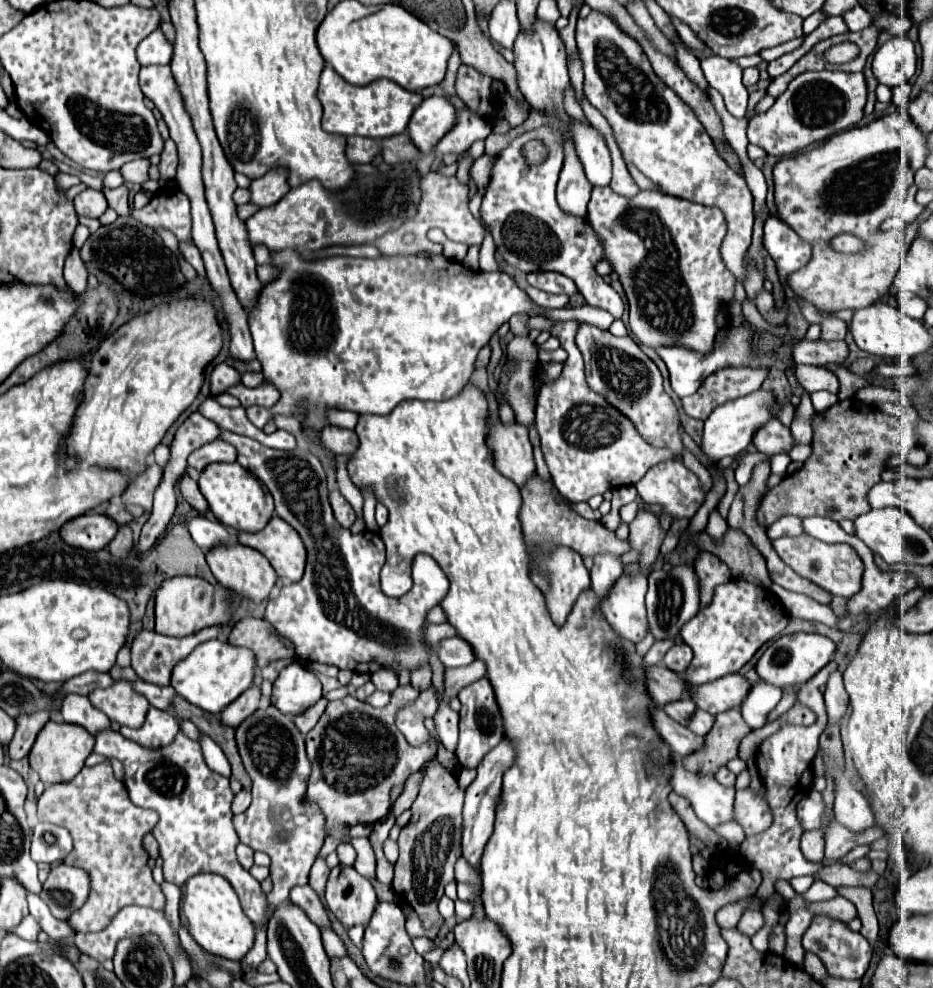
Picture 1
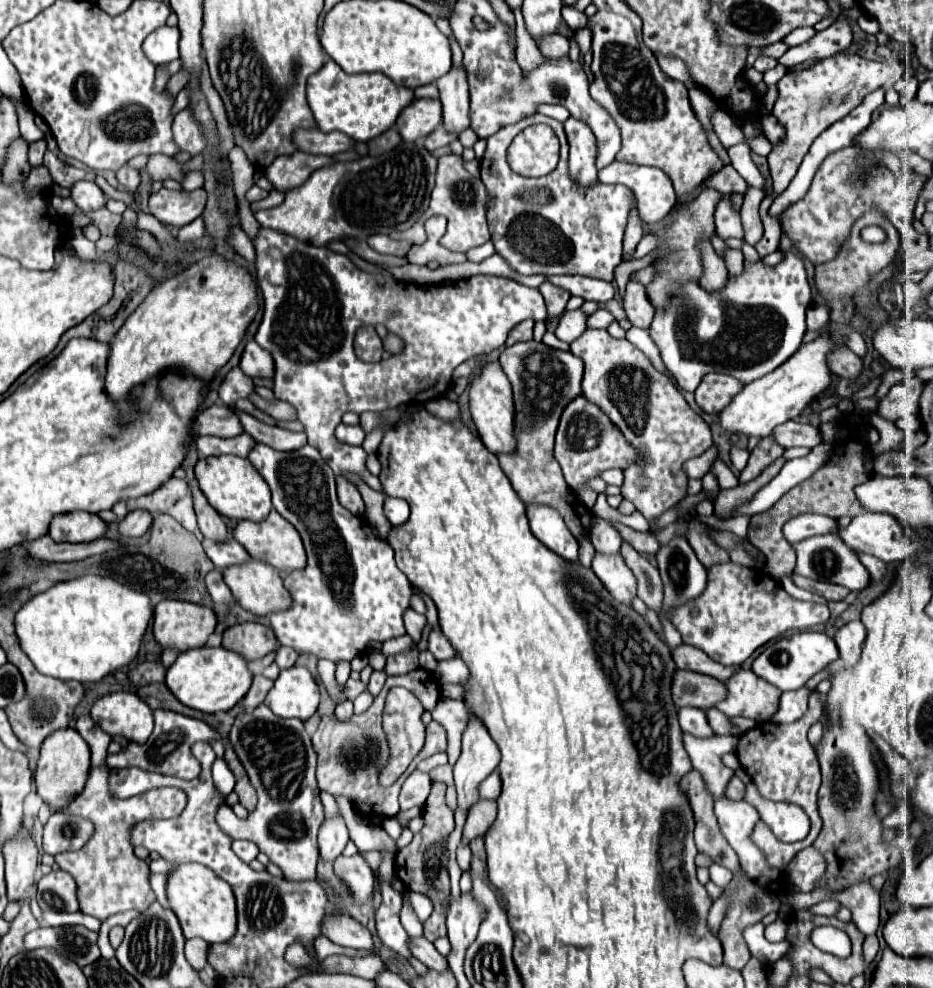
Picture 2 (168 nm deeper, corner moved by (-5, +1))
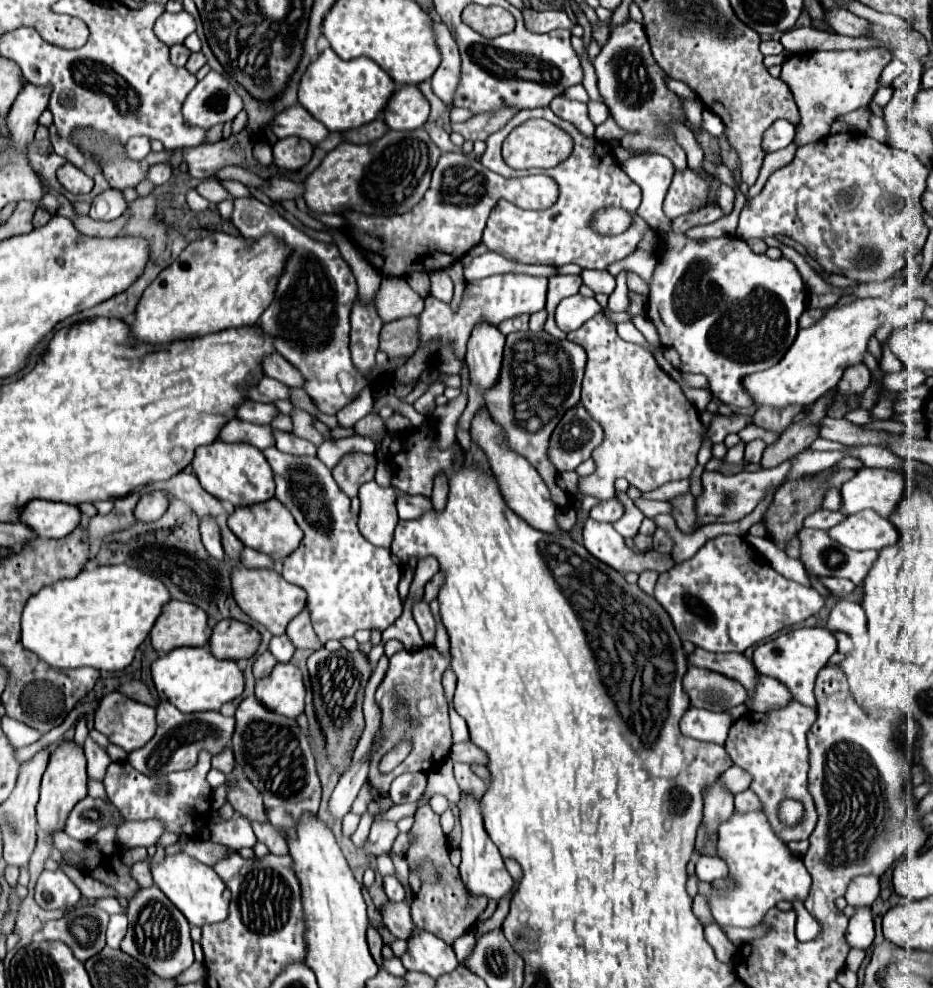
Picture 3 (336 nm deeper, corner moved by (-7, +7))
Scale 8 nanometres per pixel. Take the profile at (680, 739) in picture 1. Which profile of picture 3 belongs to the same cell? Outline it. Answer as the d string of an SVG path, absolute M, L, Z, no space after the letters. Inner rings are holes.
M717 781L715 787L709 787L705 791L705 813L701 825L705 827L707 835L717 837L719 825L725 823L733 813L733 795L727 795L727 791L723 791L721 787L721 781Z

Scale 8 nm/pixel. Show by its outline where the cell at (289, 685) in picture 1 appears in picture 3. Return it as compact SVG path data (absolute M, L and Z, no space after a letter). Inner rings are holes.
M277 663L271 675L255 681L255 697L277 715L297 717L305 707L301 671L291 663Z

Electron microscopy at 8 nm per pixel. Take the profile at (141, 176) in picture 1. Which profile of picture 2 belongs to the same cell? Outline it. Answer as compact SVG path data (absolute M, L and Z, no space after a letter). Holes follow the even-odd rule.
M151 155L147 165L145 165L145 171L151 177L151 181L163 181L163 179L169 179L169 177L175 179L175 181L181 181L183 179L181 167L183 167L181 163L173 161L167 155Z

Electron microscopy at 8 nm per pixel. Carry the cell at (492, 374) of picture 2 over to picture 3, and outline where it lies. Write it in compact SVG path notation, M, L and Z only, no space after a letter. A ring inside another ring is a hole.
M481 321L471 331L467 343L467 367L471 381L485 393L499 379L505 335L487 321Z

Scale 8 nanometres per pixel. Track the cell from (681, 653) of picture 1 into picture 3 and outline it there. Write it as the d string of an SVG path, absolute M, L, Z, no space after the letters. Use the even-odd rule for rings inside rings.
M695 649L689 661L697 667L711 669L729 679L739 681L749 693L755 689L759 679L759 671L755 669L753 661L749 661L743 653L709 653L703 649Z

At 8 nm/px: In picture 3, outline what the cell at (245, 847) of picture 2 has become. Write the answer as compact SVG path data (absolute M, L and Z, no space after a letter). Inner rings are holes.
M235 813L235 817L227 819L227 821L207 823L201 837L209 839L213 843L223 843L223 845L231 847L233 851L239 851L243 847L253 847L257 843L249 819L245 819L243 815L237 815L237 813Z

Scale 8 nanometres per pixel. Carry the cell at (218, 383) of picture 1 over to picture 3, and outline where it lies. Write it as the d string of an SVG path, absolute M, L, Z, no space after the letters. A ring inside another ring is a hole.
M263 377L255 387L249 389L249 399L261 403L273 403L277 399L289 399L289 387L271 377Z

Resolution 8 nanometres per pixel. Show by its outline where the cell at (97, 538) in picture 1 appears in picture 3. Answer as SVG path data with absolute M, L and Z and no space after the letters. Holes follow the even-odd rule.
M35 499L19 511L19 521L39 537L59 539L81 523L81 511L75 505Z

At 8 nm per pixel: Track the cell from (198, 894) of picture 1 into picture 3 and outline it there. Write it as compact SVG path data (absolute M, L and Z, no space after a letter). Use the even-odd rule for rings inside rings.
M177 853L177 855L165 855L161 863L151 865L151 875L155 885L187 917L191 925L203 927L205 923L217 923L227 917L231 893L225 889L225 883L219 879L213 867L203 865L185 853Z

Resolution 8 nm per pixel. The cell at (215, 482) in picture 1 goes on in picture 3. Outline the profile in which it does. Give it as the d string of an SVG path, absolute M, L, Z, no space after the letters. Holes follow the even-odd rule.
M213 441L209 445L203 445L195 451L193 469L207 493L211 493L221 501L231 501L235 507L261 503L275 495L273 471L265 461L265 455L257 447L251 447L247 443L227 445L223 441Z

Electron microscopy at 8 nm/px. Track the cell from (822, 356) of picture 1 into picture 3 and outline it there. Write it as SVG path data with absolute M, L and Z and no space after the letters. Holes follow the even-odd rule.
M859 363L855 367L849 367L843 373L843 379L839 381L837 391L841 395L859 395L869 387L869 383L871 383L871 373L863 363Z

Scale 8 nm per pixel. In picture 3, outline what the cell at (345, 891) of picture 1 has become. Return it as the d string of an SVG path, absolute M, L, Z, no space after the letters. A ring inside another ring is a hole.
M379 819L373 823L371 827L371 835L369 835L369 841L365 845L365 849L361 849L365 855L381 855L381 853L387 853L393 845L393 841L397 839L399 835L399 829L397 829L397 823L395 821L385 821L385 819Z

